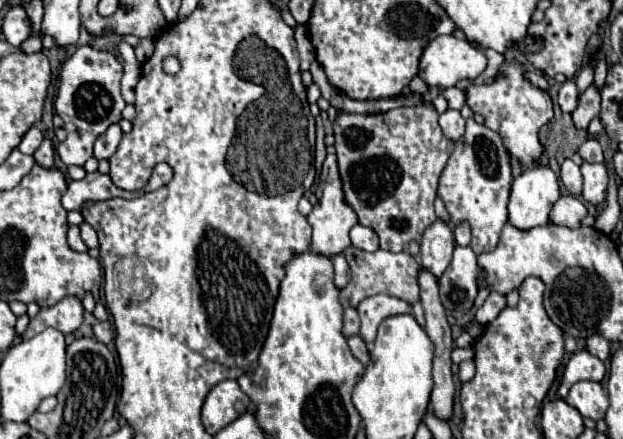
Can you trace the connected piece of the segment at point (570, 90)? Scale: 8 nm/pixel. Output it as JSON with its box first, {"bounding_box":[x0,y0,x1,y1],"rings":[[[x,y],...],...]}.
{"bounding_box":[559,80,579,112],"rings":[[[565,80],[561,84],[561,90],[559,90],[559,106],[563,112],[573,112],[575,106],[577,106],[577,98],[579,98],[579,92],[577,92],[577,86],[573,80]]]}

